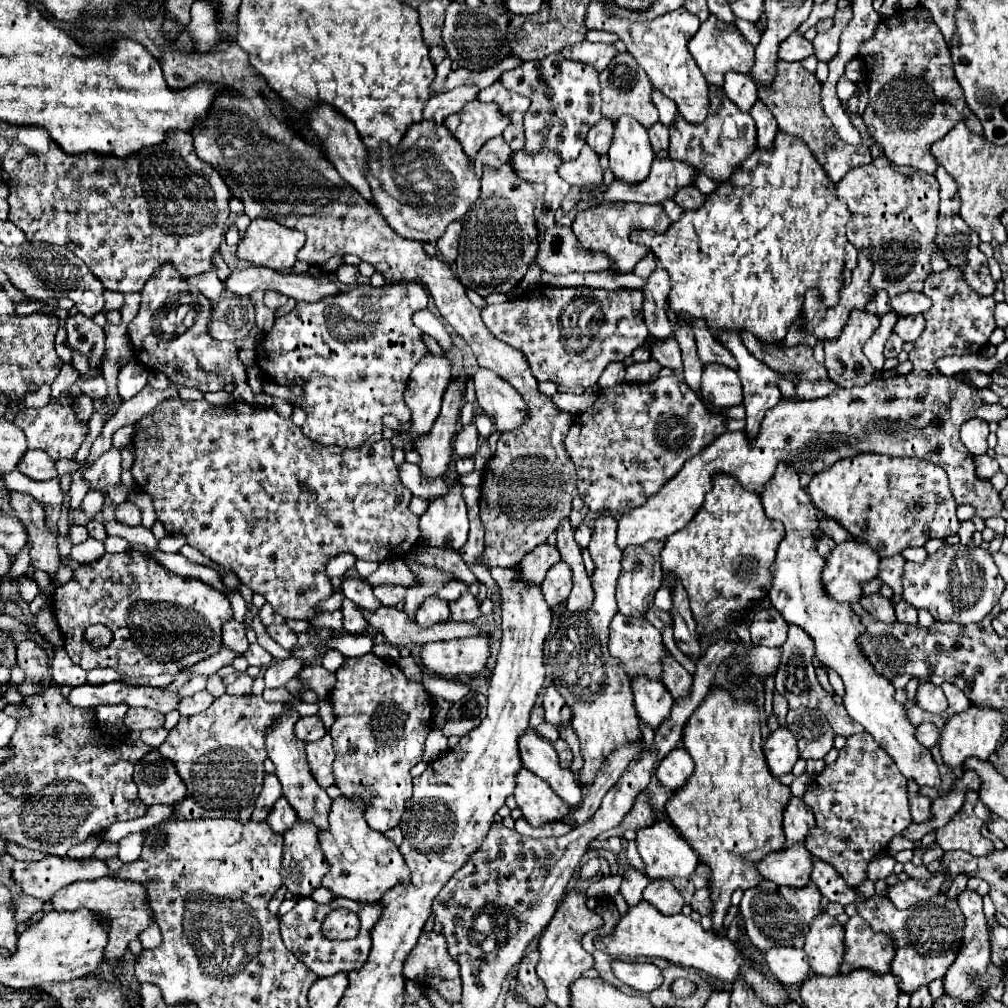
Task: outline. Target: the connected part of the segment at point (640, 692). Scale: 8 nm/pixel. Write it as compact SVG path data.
M646 675L632 677L632 693L640 719L644 719L652 729L656 729L656 723L668 717L668 711L674 703L672 695L660 679L650 679Z

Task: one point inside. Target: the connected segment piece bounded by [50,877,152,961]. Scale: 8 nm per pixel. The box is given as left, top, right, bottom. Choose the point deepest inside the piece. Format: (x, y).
(121, 902)

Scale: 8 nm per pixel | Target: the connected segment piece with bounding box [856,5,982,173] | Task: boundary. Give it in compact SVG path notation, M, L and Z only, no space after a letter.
M914 7L914 9L900 9L892 17L882 17L874 35L864 41L858 49L858 55L868 71L868 105L862 115L864 123L868 123L868 129L872 131L872 137L876 143L884 147L884 155L896 163L896 165L910 165L918 171L924 173L934 173L936 171L936 159L930 153L930 145L938 139L942 139L956 123L966 123L966 127L982 135L980 121L972 111L968 111L968 105L964 103L964 93L960 91L960 85L956 83L954 71L952 71L952 59L948 55L948 45L944 37L940 35L940 29L924 11L924 7Z

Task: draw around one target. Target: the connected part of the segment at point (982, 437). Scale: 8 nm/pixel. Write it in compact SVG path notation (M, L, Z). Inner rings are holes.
M972 419L972 421L964 423L964 427L960 431L960 439L972 455L984 455L988 450L988 443L986 443L988 423L984 419Z

